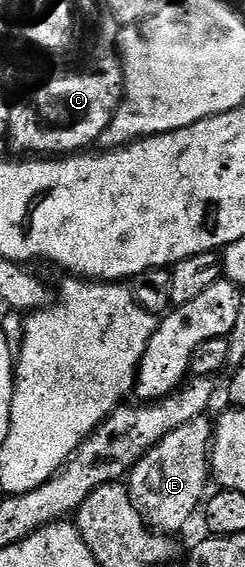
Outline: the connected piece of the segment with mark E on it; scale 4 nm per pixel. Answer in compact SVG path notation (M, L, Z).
M200 415L195 421L187 421L187 425L179 425L179 429L160 439L129 472L129 496L153 530L178 533L192 521L196 511L198 514L207 495L205 486L211 483L210 448L214 424L212 418Z

